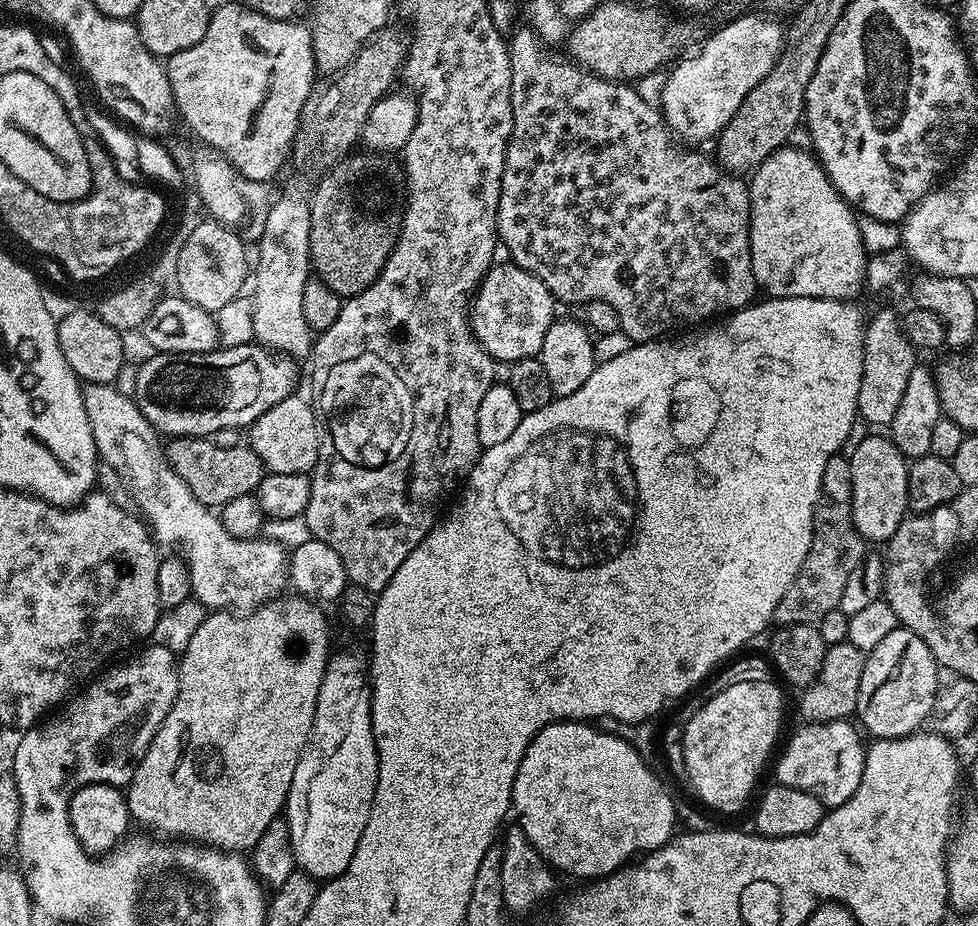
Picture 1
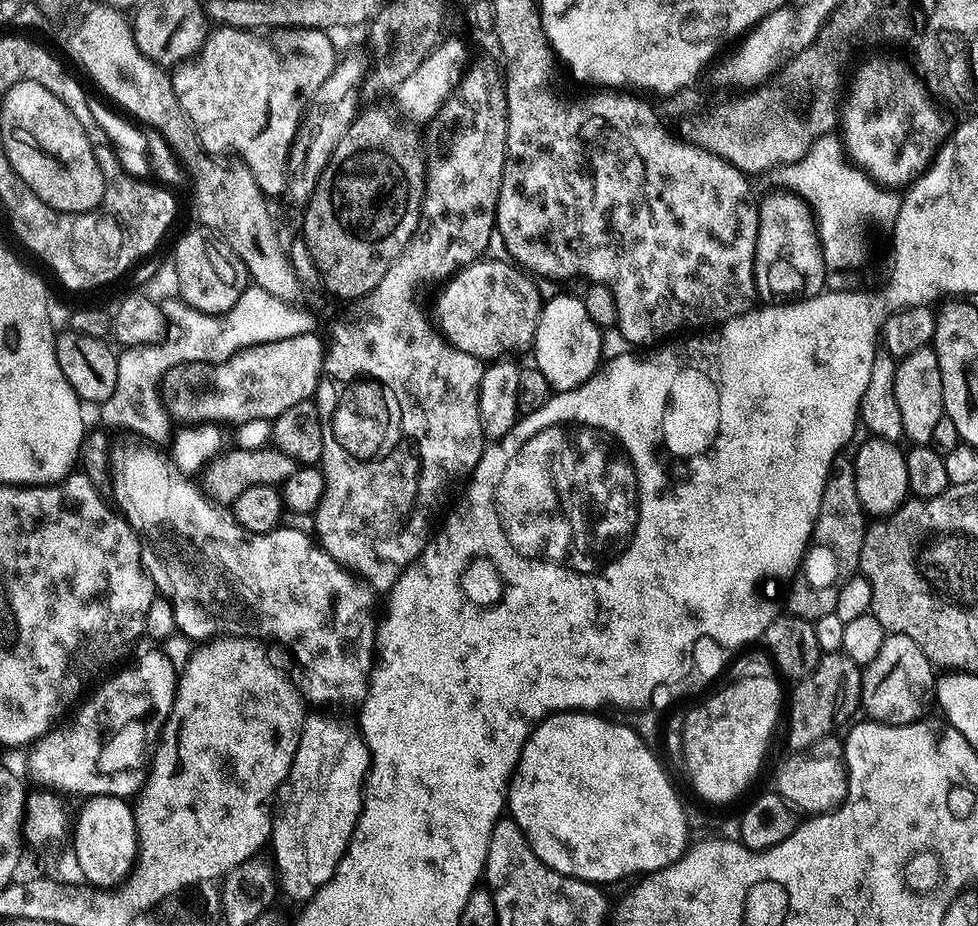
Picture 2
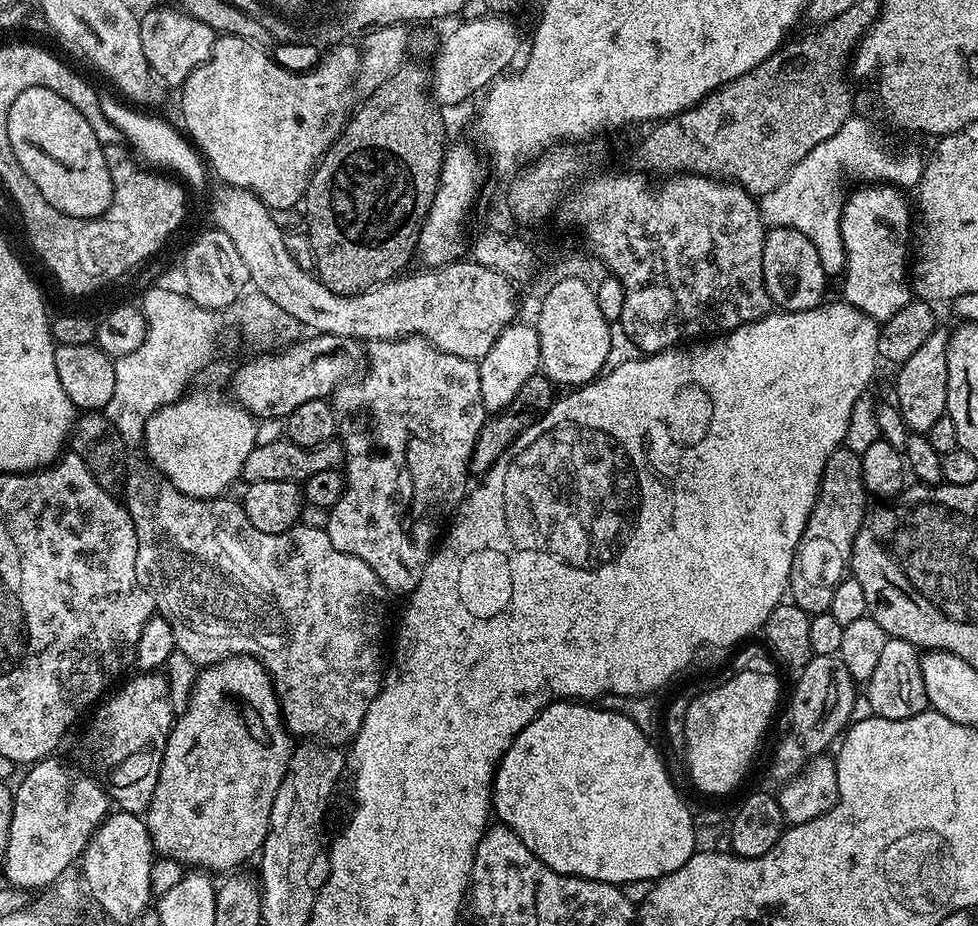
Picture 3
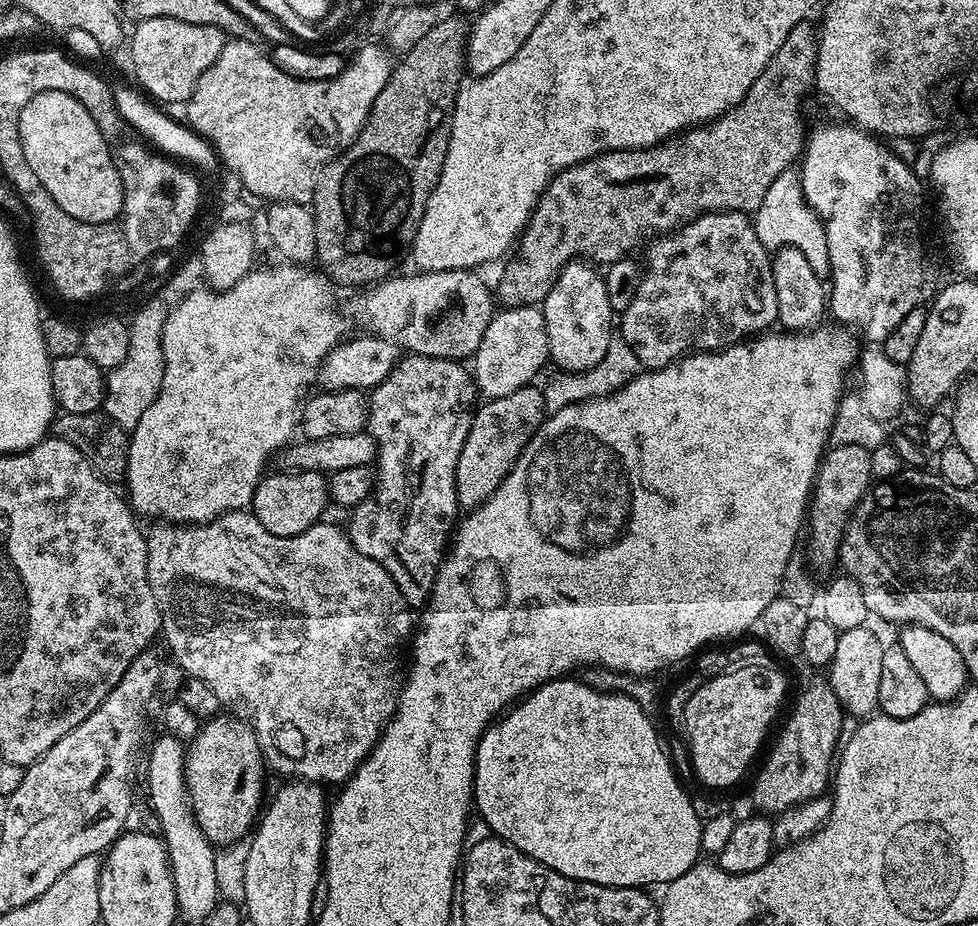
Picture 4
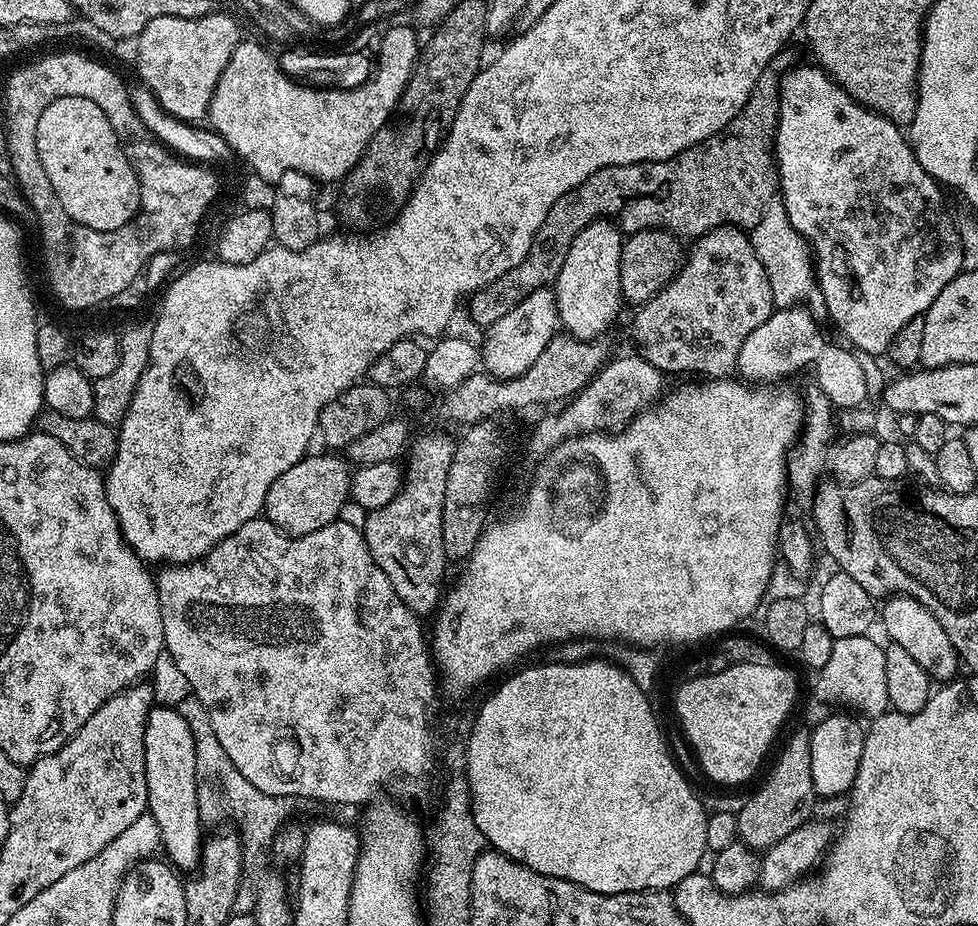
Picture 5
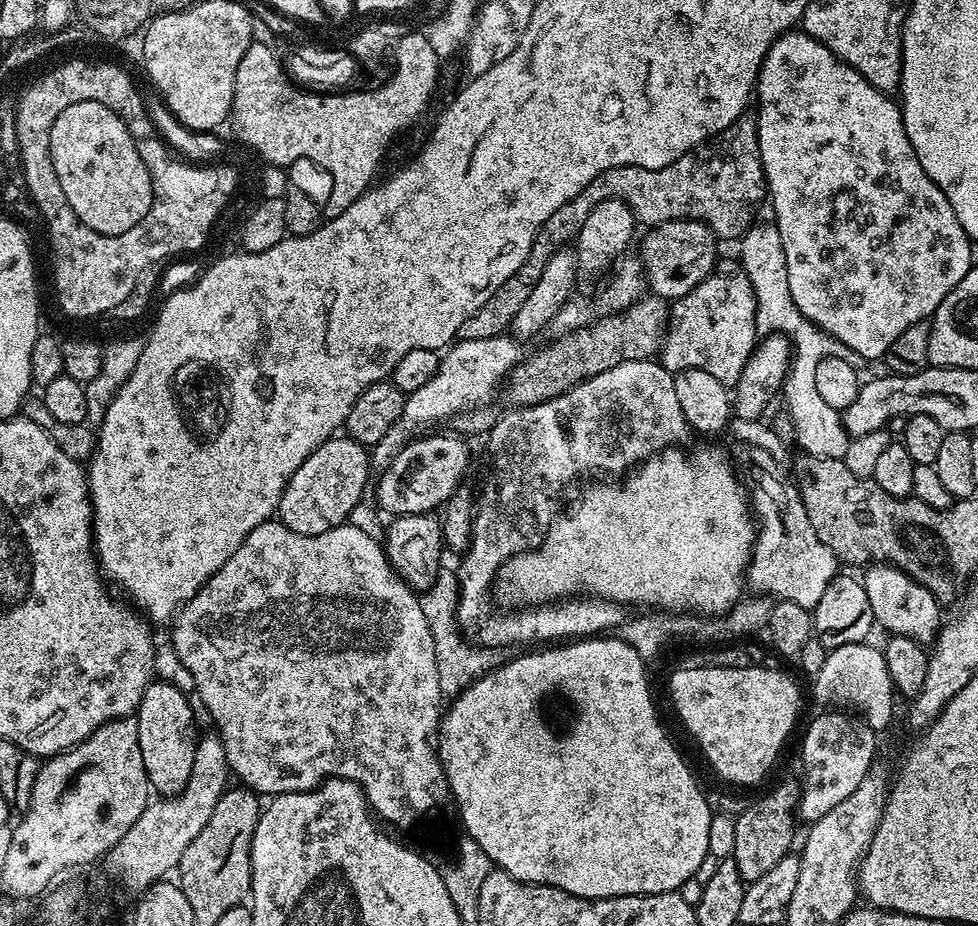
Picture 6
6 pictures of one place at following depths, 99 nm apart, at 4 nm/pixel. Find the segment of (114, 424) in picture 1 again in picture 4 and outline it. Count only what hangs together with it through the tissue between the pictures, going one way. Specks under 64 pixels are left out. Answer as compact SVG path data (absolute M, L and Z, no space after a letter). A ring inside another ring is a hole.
M241 510L238 512L227 512L218 518L208 521L207 524L194 524L185 526L183 524L174 524L171 522L157 523L157 528L147 533L148 542L148 581L152 587L154 598L160 607L160 626L162 629L162 640L168 643L168 648L172 651L171 659L180 665L184 671L185 677L200 679L217 695L221 705L237 704L244 711L243 719L250 725L252 735L255 736L260 754L264 758L265 765L269 769L272 768L278 775L284 776L280 778L295 778L298 780L311 780L321 786L329 786L328 784L343 785L353 774L356 773L356 767L361 760L368 759L368 755L372 752L372 747L380 738L381 732L384 731L385 724L391 720L396 713L396 705L400 702L400 689L402 687L402 673L406 668L406 640L411 637L414 632L414 616L411 611L406 610L404 595L398 590L398 586L390 578L390 574L386 574L386 570L382 566L378 566L378 562L374 562L374 558L366 558L357 550L350 542L347 531L338 525L315 524L310 526L310 530L306 530L297 536L275 536L270 534L270 530L266 530L266 526L262 526L262 522L258 522L258 518L252 515L251 511Z

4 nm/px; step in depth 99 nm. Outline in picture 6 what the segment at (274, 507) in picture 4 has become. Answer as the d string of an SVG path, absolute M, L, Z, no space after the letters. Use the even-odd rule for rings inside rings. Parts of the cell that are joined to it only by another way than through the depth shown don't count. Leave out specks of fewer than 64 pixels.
M337 434L331 440L322 442L322 446L318 446L318 450L314 450L314 454L310 454L310 458L306 458L298 470L294 470L290 482L286 482L286 490L282 490L278 509L280 523L294 530L294 534L307 536L326 534L331 528L337 528L347 521L354 506L365 499L364 487L368 484L368 472L370 473L370 452L365 445L359 444L347 434Z

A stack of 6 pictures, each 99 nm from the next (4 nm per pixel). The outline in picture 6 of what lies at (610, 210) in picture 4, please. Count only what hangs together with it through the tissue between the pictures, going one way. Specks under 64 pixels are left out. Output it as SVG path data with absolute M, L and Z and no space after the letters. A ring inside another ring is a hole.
M748 114L741 116L739 120L733 122L726 130L719 132L717 136L713 136L711 140L682 154L682 158L670 162L670 166L662 166L658 170L646 170L638 166L606 170L602 174L598 174L598 178L590 181L578 194L574 194L574 198L570 198L570 202L566 202L566 206L558 206L558 210L554 210L554 214L550 214L550 218L546 218L546 222L542 222L536 235L536 241L530 246L530 254L526 258L526 262L522 266L518 266L518 270L514 274L510 274L510 278L506 278L506 282L502 282L502 286L498 286L498 290L494 290L482 306L478 306L478 310L474 310L474 314L470 314L470 318L466 318L466 322L462 322L459 339L473 340L474 338L494 338L501 335L511 325L514 314L518 314L518 310L522 310L522 305L525 304L526 298L530 298L534 286L538 286L538 278L542 278L542 270L548 264L549 258L559 248L575 241L577 234L580 233L580 224L586 222L590 210L594 210L594 206L598 206L598 202L603 200L626 202L626 206L630 206L630 210L636 215L637 221L641 225L646 224L645 226L653 226L671 220L701 220L721 241L732 239L735 241L748 231L754 220L752 207L760 199L763 201L765 196L766 181L758 146L758 130L755 119Z

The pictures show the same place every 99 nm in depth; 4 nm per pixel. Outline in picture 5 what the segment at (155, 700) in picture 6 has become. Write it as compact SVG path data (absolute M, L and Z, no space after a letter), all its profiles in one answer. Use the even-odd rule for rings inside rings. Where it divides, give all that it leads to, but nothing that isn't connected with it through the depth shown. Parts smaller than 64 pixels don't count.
M153 707L146 722L144 745L146 746L147 811L160 827L163 855L177 869L195 869L200 863L202 821L199 818L198 797L195 794L194 737L190 727L176 708Z

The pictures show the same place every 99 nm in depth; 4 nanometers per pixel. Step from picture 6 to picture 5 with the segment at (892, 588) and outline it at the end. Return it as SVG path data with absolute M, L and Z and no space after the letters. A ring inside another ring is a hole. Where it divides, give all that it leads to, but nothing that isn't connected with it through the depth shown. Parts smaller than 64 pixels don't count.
M903 594L889 596L883 604L878 612L878 620L879 623L884 623L884 632L889 636L887 639L902 646L902 650L907 650L910 658L914 658L914 662L918 662L918 666L922 666L922 670L926 670L933 681L947 682L959 673L956 671L961 671L960 655L954 650L950 638L946 638L946 630L942 630L938 618L930 614L930 610L926 610L914 598Z

